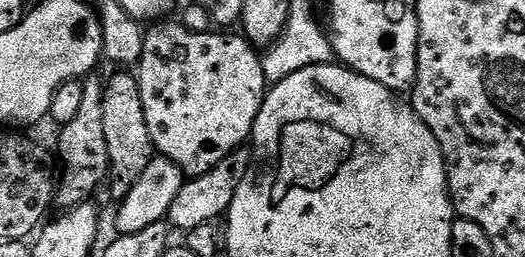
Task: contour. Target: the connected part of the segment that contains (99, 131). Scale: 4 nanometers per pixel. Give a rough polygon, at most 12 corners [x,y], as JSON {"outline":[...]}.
{"outline":[[83,79],[74,120],[59,127],[61,211],[108,178],[105,79]]}

